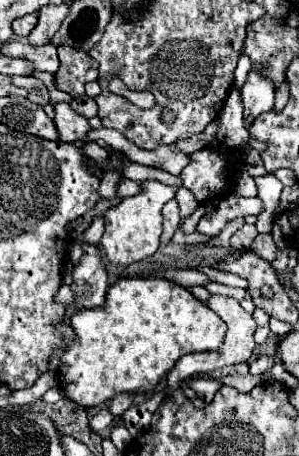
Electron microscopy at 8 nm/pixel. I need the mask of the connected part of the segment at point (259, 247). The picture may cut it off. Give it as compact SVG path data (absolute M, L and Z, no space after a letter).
M259 234L252 242L250 250L271 263L276 259L278 248L272 238L272 234Z

